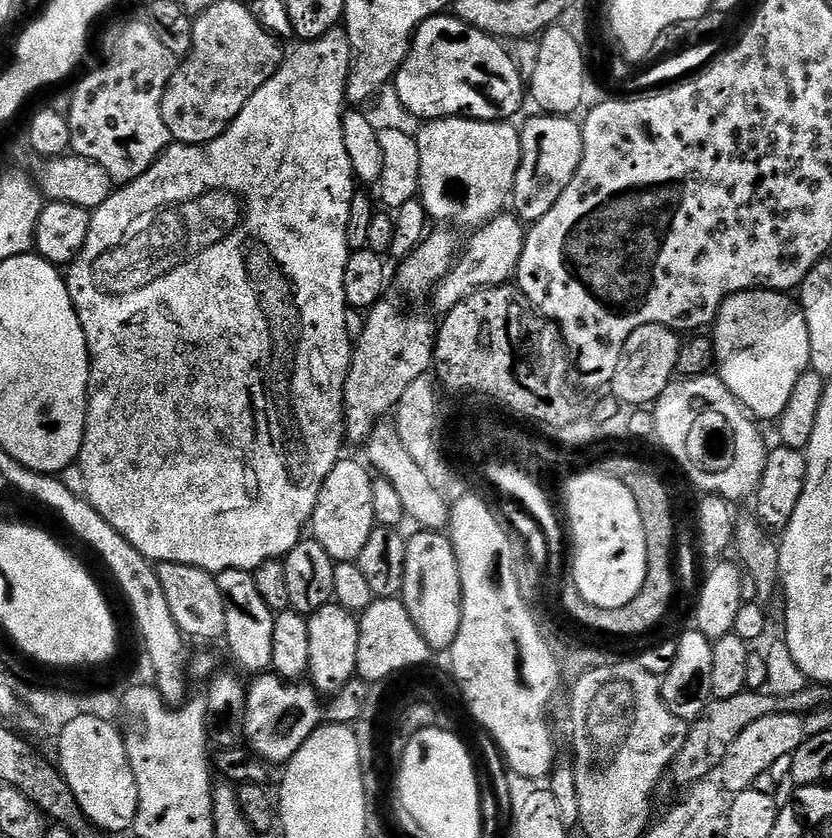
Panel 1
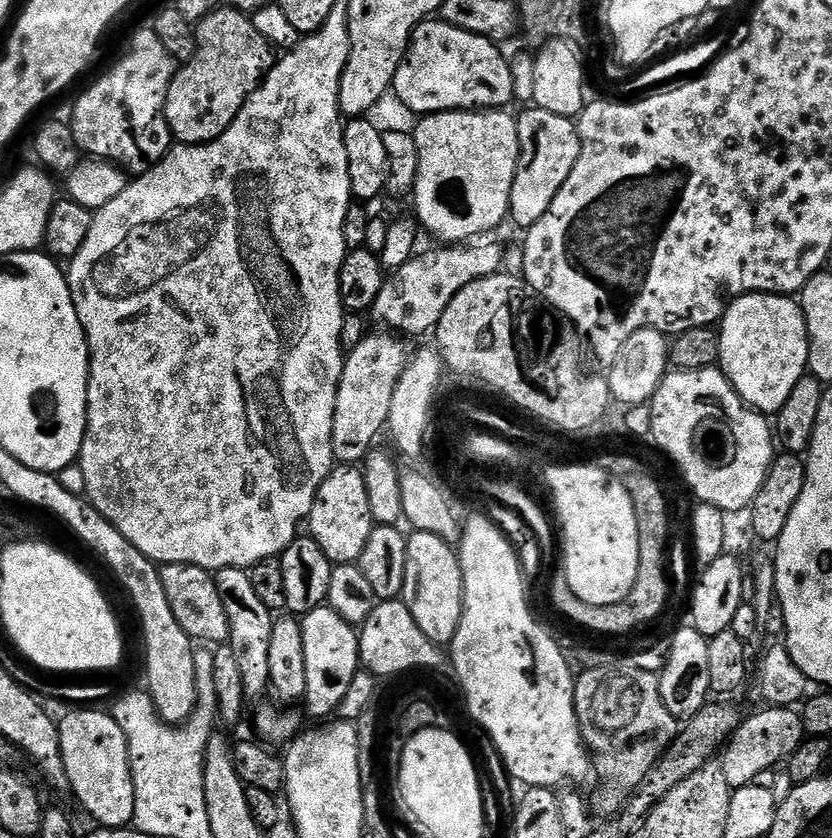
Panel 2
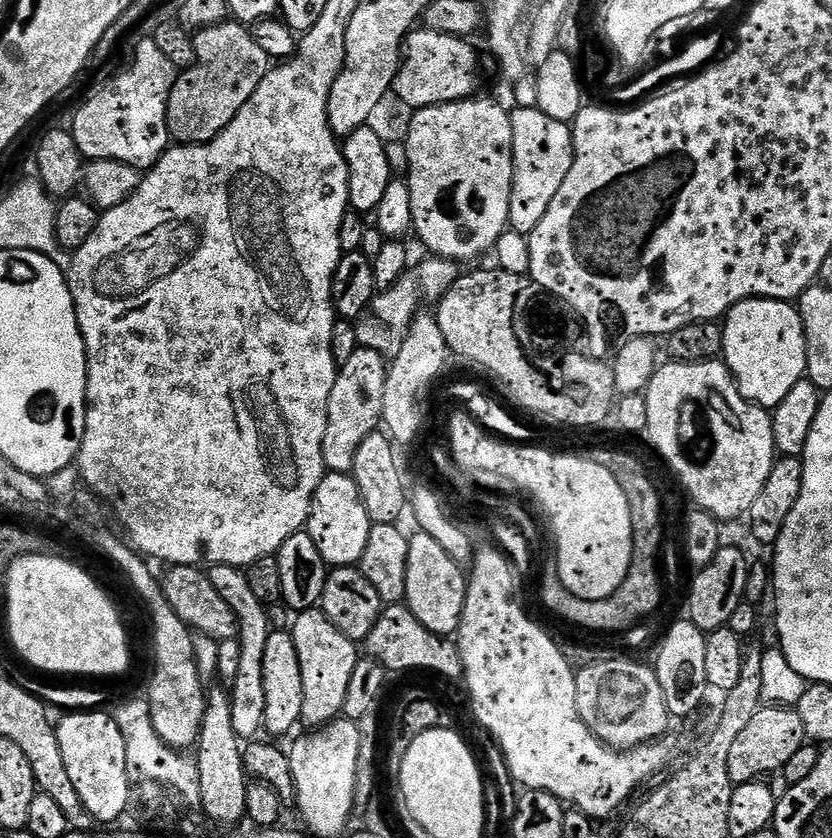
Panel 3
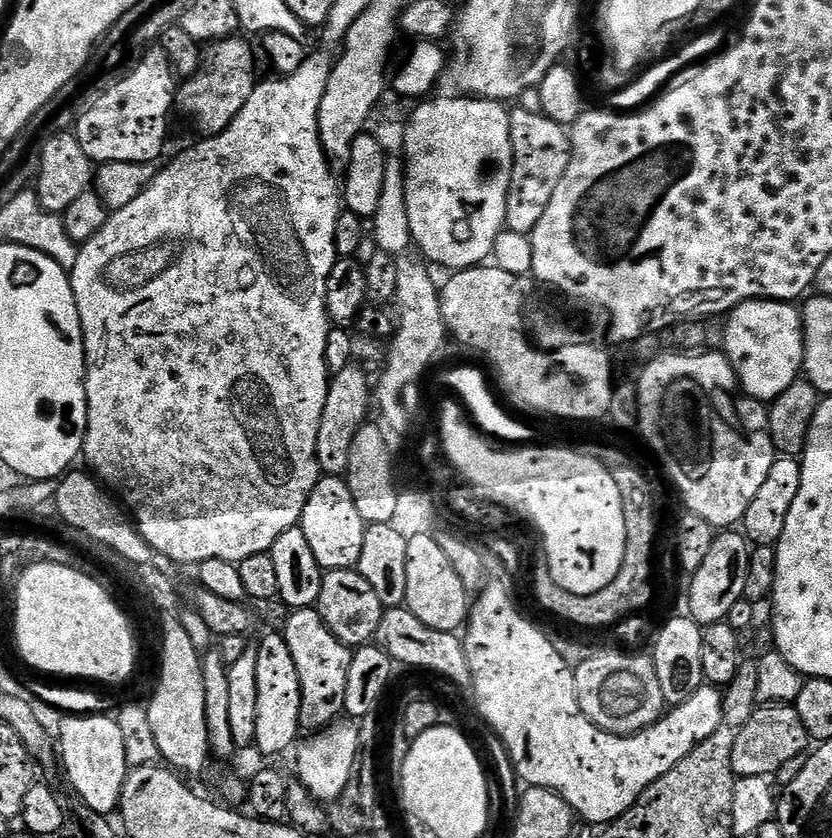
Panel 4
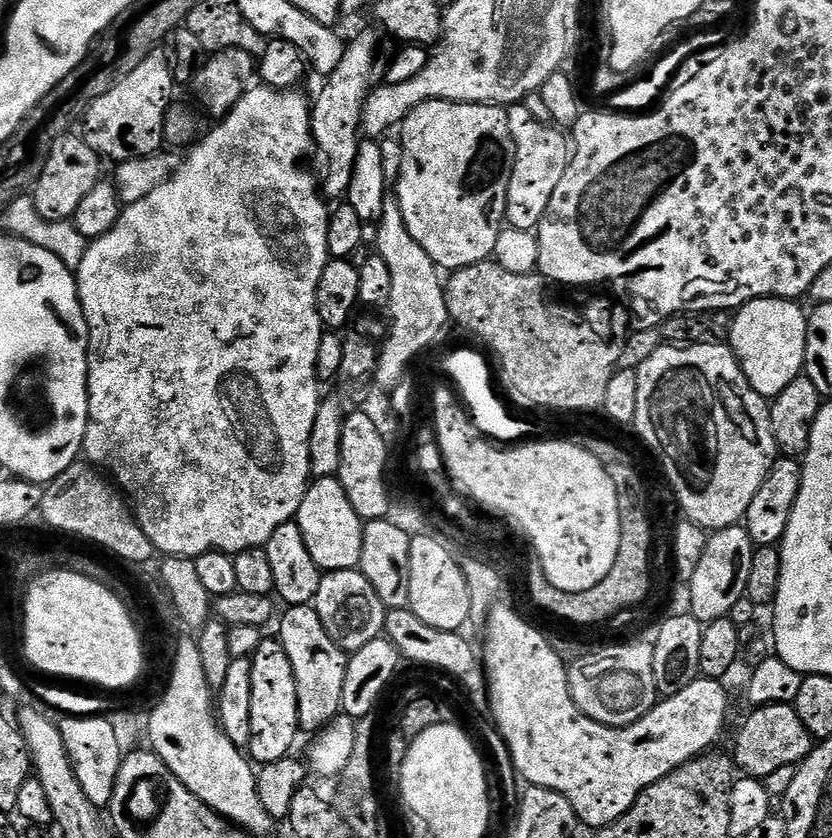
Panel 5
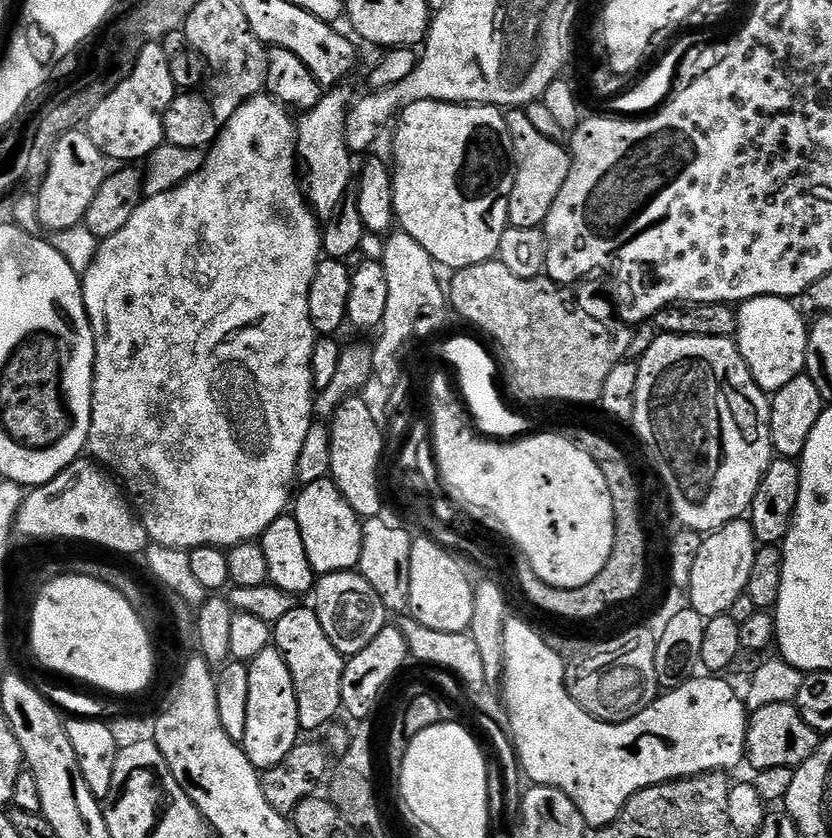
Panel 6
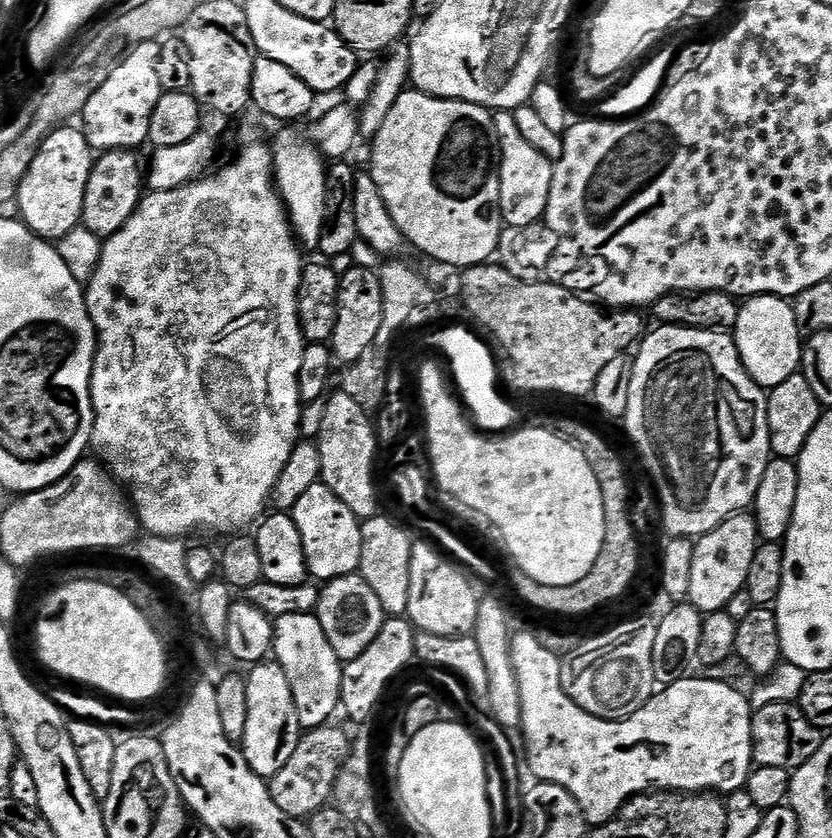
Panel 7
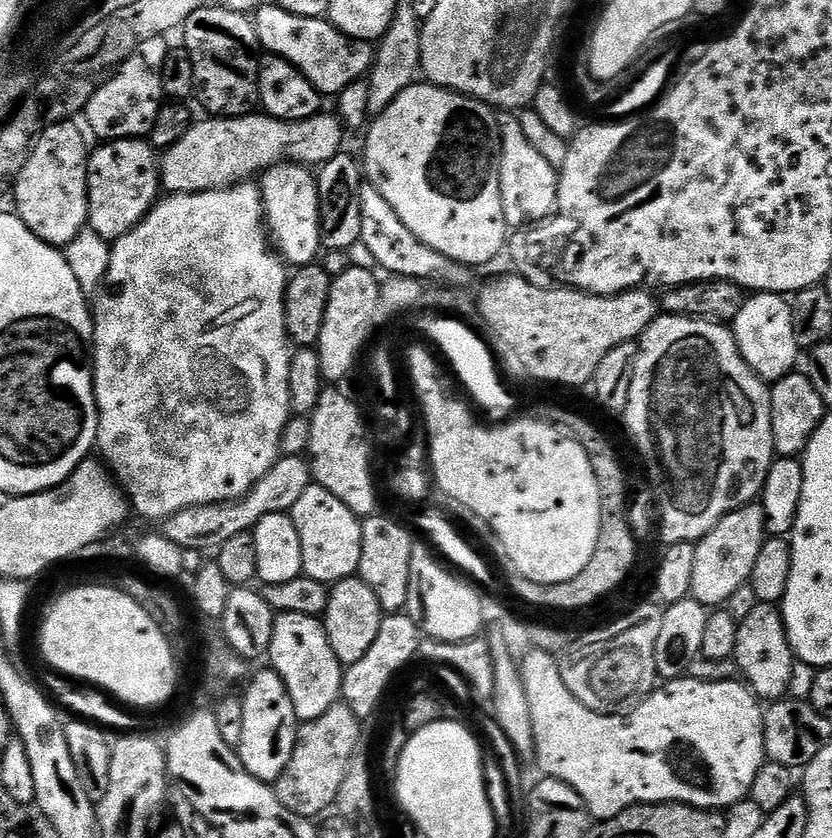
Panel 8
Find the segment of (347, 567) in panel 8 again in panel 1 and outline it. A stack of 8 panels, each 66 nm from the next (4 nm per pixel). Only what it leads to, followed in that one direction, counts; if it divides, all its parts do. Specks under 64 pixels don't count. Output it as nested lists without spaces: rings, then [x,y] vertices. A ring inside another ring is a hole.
[[[341,458],[334,470],[330,470],[326,482],[322,482],[322,490],[310,521],[310,536],[334,561],[359,561],[370,534],[378,526],[374,518],[373,479],[367,463],[359,464],[356,460]]]

